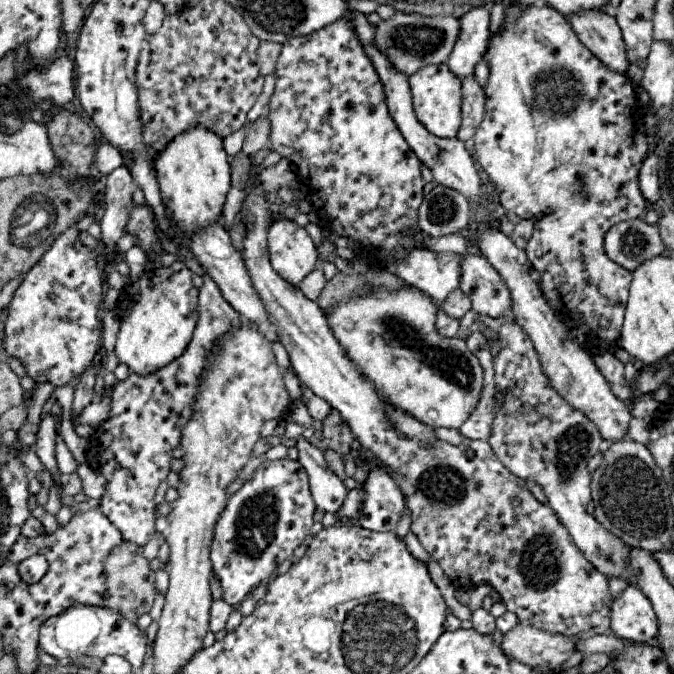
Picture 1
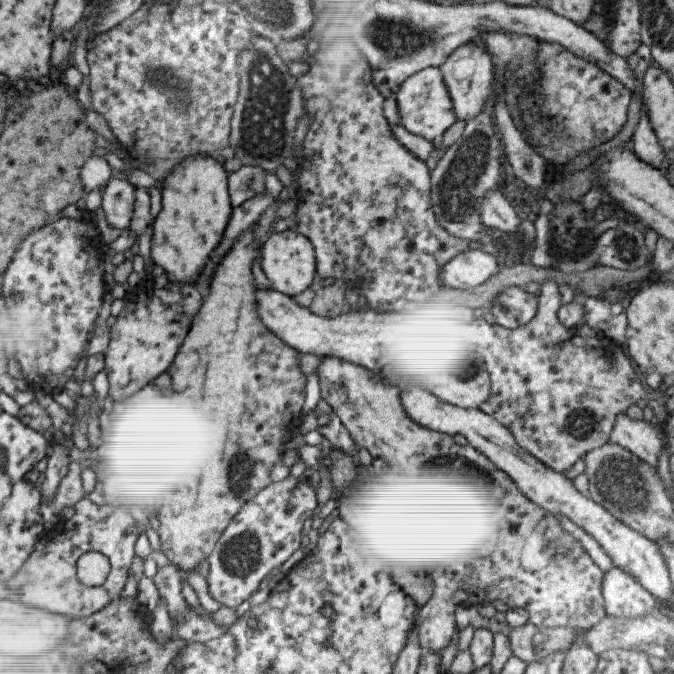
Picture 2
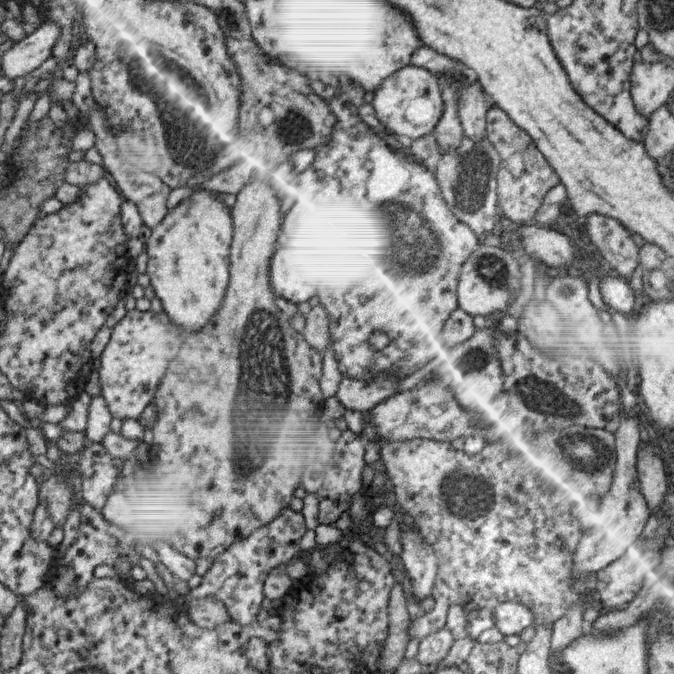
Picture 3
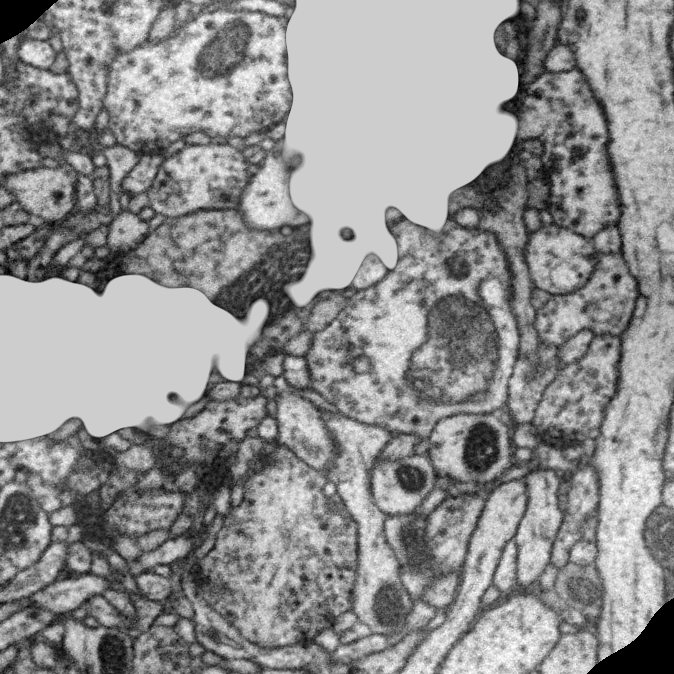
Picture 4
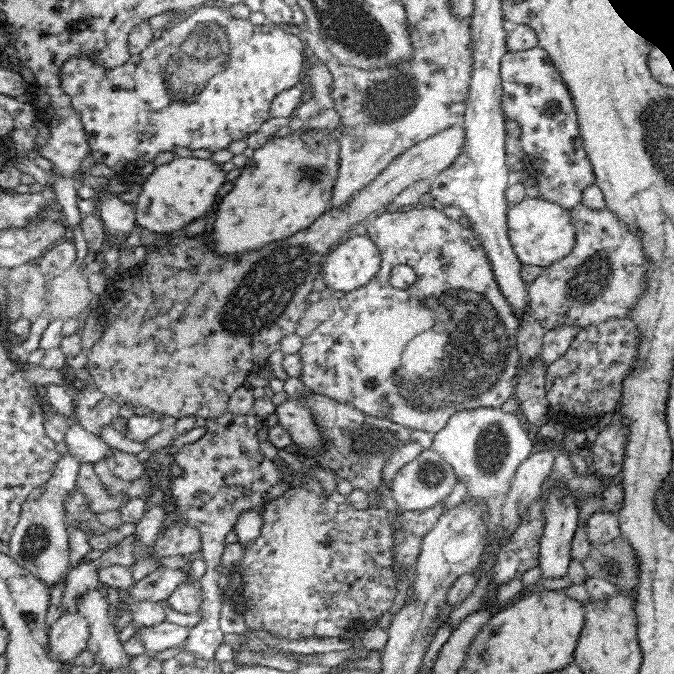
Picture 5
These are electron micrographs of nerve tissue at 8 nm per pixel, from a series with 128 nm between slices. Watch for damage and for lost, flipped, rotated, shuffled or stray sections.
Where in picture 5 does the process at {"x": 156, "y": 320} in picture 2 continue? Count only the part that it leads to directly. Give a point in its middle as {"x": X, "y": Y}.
{"x": 182, "y": 191}

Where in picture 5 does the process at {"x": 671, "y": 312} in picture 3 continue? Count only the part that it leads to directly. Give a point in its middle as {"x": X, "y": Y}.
{"x": 537, "y": 634}

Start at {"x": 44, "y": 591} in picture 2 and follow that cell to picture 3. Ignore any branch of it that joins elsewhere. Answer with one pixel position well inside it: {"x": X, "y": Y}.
{"x": 99, "y": 543}

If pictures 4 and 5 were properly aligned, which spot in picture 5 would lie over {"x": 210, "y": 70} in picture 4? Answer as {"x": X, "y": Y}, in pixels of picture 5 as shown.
{"x": 183, "y": 85}

